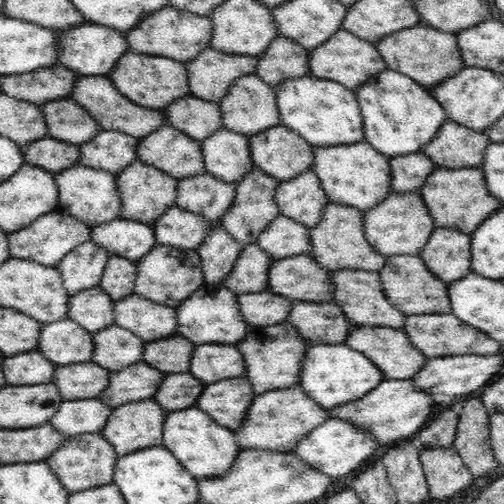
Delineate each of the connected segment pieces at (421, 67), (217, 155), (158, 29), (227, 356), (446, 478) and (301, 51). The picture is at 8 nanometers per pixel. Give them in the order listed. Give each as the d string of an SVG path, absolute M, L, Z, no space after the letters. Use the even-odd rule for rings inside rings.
M420 24L393 32L378 39L374 45L389 70L408 76L424 88L432 88L466 68L455 33L444 32L430 25Z
M222 128L222 130L216 130L216 134L212 134L210 138L202 139L200 143L206 172L224 182L235 183L254 167L248 150L249 137L244 134Z
M168 5L148 13L141 18L135 27L125 31L128 51L132 53L166 57L179 62L196 60L200 52L210 47L213 24L209 16L200 16L191 12L183 12Z
M206 343L194 347L189 373L204 383L244 377L245 362L236 345Z
M419 446L424 476L431 498L454 501L463 490L474 484L475 476L468 470L454 446Z
M275 36L266 52L258 57L256 75L274 87L282 80L310 76L310 52L293 39Z

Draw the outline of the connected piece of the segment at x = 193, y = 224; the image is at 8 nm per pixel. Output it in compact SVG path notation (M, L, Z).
M172 205L150 225L158 245L194 250L216 223L223 226L220 219L208 220L206 216Z

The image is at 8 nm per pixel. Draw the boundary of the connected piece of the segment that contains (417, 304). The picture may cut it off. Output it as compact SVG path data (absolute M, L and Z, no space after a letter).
M390 255L381 271L380 277L383 293L389 303L406 315L423 315L428 313L450 313L448 283L434 276L424 261L416 255Z

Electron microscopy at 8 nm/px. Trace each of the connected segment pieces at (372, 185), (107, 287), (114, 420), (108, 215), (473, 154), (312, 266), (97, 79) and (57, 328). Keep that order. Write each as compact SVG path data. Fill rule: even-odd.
M366 141L359 143L334 145L331 147L314 146L314 160L311 166L322 182L322 189L332 203L370 210L392 194L389 156L380 154Z
M112 255L108 257L99 287L108 293L112 300L117 301L122 297L135 294L136 275L135 261Z
M153 398L132 401L112 409L105 427L99 432L116 451L118 456L126 456L143 448L160 446L165 423L166 410Z
M78 163L53 175L58 187L57 211L72 216L88 226L96 226L121 218L122 197L118 193L115 173L95 169Z
M448 120L440 126L440 132L436 134L436 138L426 143L421 151L438 167L449 169L462 167L480 167L483 163L483 154L485 148L491 140L488 136L471 130L462 124L456 123L454 120Z
M310 255L287 256L274 261L267 270L267 290L294 301L330 303L334 283L329 271Z
M80 75L72 88L70 98L85 108L102 130L124 132L124 134L140 140L165 125L163 115L158 109L143 107L126 99L116 89L116 85L110 81L108 75Z
M68 318L42 323L37 350L56 366L91 361L92 334Z

